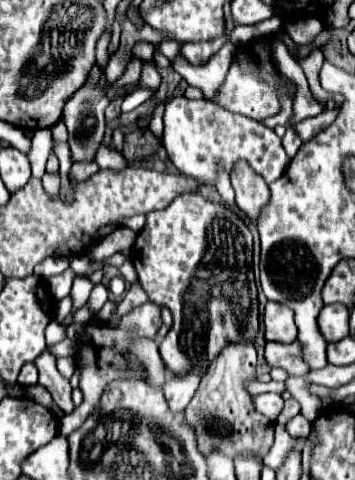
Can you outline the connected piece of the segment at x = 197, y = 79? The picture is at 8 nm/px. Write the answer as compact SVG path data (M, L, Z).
M226 42L212 58L208 64L204 66L192 66L182 52L176 54L176 58L172 60L172 68L190 84L196 86L204 92L204 98L212 100L214 94L218 92L218 86L224 82L224 76L230 68L232 56L236 54L236 46L232 42Z

